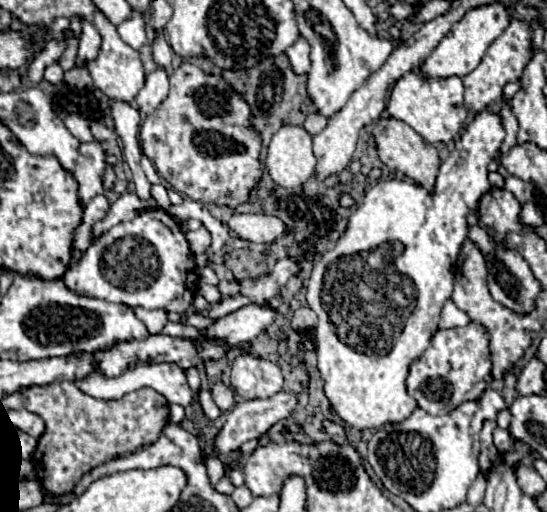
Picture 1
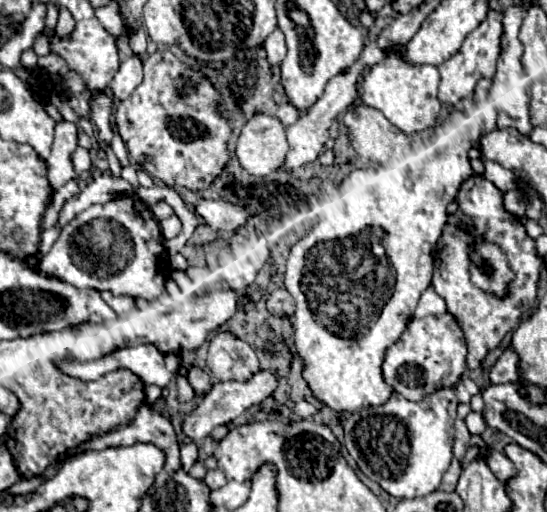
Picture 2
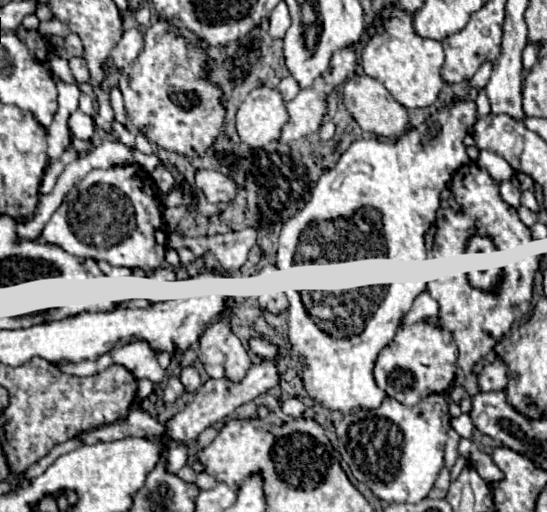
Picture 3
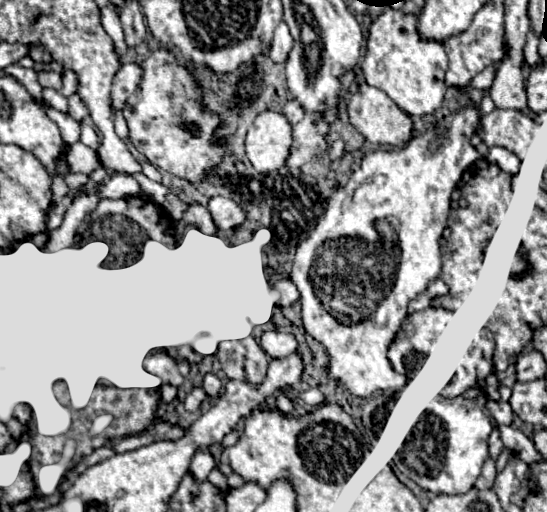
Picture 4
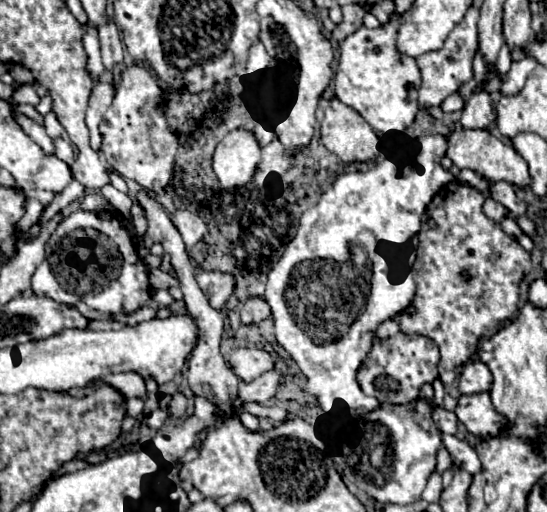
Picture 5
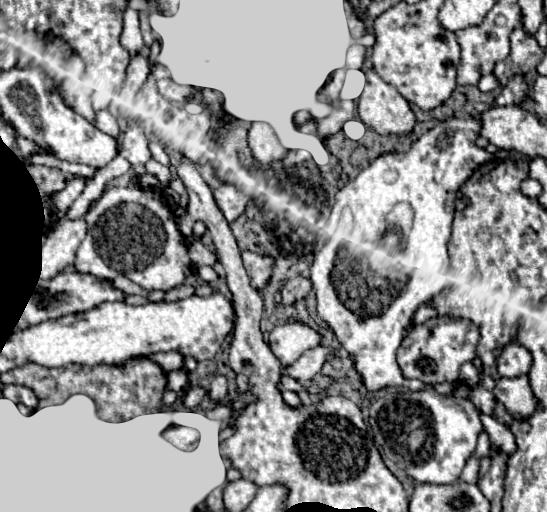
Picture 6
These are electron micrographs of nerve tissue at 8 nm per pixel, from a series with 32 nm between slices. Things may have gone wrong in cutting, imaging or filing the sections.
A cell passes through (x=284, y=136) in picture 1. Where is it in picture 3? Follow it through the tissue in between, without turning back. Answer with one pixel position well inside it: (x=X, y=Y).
(x=260, y=119)

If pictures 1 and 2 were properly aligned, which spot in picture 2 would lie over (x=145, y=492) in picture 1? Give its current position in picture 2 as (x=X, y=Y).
(x=120, y=472)

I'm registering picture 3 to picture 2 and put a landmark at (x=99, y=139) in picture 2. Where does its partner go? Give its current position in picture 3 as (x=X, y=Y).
(x=101, y=105)

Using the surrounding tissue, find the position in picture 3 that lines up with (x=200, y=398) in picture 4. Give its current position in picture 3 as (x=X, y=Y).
(x=176, y=395)

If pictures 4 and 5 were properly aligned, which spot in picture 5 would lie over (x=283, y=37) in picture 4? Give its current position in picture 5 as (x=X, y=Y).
(x=257, y=55)

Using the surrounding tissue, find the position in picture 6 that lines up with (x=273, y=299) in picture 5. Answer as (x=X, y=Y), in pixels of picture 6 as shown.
(x=316, y=278)

